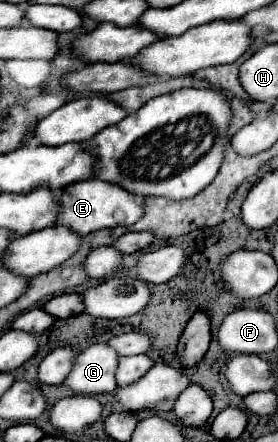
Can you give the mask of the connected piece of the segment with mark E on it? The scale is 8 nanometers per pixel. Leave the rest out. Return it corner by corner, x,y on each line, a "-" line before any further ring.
93,177
87,181
77,181
59,193
59,213
55,225
63,225
77,235
89,235
93,231
115,225
133,225
135,221
139,221
141,215
143,215
143,199
139,195
127,193
117,185

